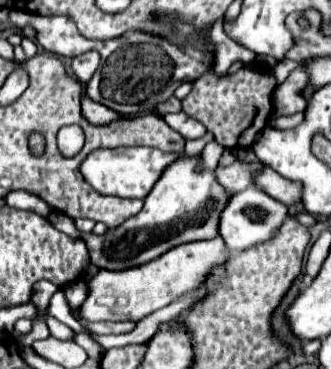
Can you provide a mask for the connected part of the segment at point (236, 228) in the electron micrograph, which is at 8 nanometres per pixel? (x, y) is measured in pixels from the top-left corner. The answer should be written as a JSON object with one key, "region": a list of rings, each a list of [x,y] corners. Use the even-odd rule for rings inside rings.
{"region":[[[253,185],[229,199],[229,205],[221,213],[219,235],[223,237],[223,241],[231,253],[245,251],[257,243],[269,241],[279,231],[285,217],[287,217],[287,205],[265,195],[265,191],[261,191],[257,185]]]}

